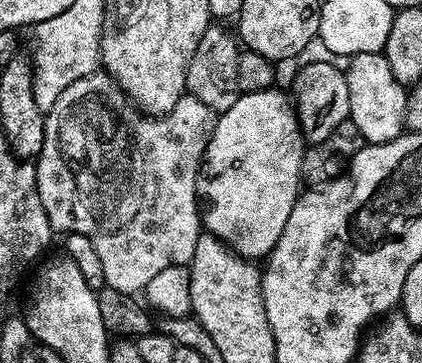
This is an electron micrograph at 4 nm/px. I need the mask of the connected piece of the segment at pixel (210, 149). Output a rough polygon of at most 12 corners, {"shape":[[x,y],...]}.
{"shape":[[279,88],[218,115],[206,233],[252,260],[281,240],[305,139]]}

